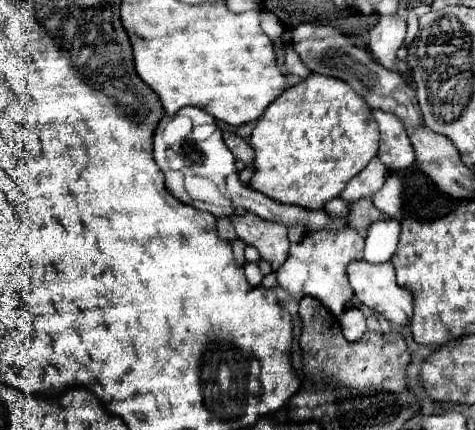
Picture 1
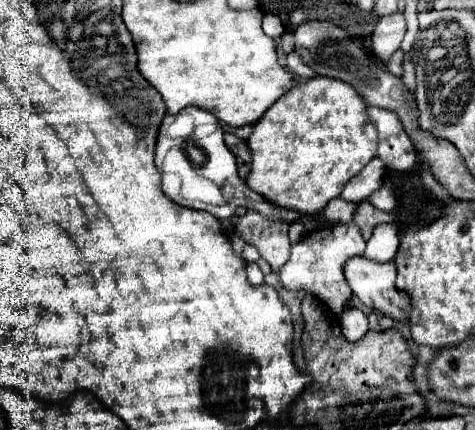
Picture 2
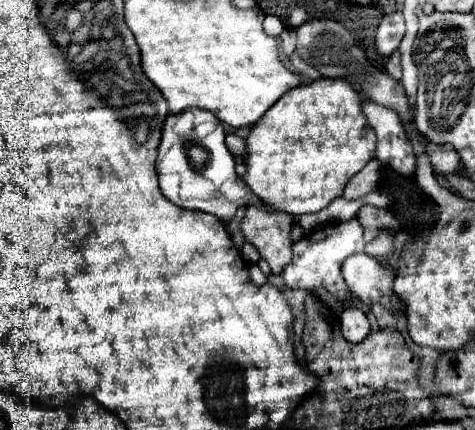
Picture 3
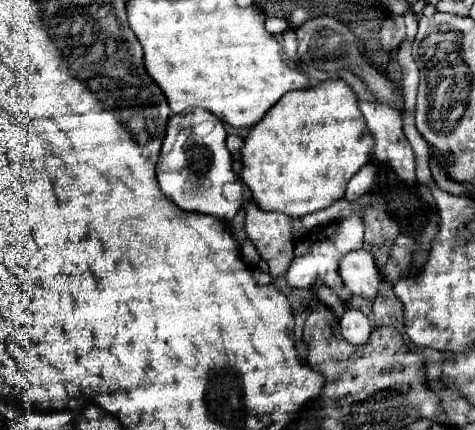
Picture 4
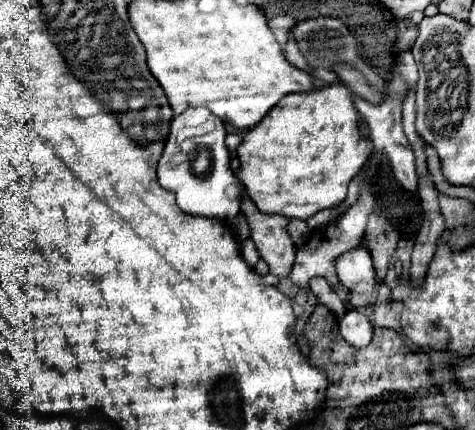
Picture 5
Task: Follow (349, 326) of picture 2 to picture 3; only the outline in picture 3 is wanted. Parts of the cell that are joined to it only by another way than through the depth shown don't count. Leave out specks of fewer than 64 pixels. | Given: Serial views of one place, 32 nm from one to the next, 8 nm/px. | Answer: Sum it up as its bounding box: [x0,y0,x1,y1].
[340,308,370,342]

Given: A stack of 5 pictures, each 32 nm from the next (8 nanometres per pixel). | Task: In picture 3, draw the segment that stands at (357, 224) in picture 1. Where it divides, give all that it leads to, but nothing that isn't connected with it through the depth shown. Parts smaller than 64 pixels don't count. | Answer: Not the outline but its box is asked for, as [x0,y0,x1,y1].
[356,206,400,240]

